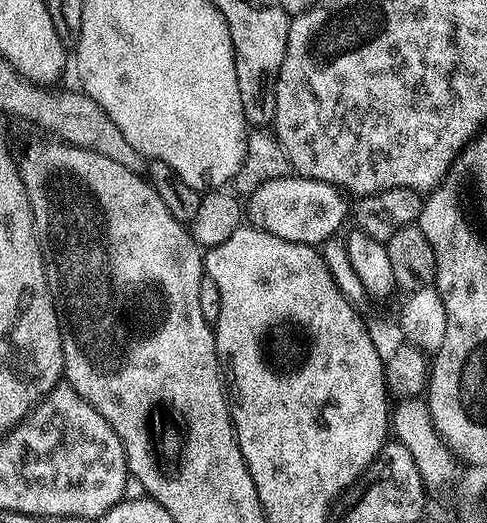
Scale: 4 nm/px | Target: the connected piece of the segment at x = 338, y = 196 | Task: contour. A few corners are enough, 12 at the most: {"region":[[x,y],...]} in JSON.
{"region":[[292,173],[246,196],[245,219],[315,247],[348,218],[338,187]]}

